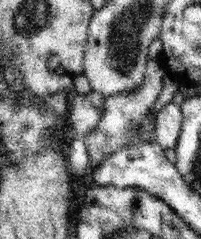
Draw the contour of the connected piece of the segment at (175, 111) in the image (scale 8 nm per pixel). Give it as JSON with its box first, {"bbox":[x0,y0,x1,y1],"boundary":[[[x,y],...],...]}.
{"bbox":[155,100,182,149],"boundary":[[[173,100],[167,103],[157,113],[155,131],[158,145],[165,149],[175,149],[182,123],[180,104]]]}

